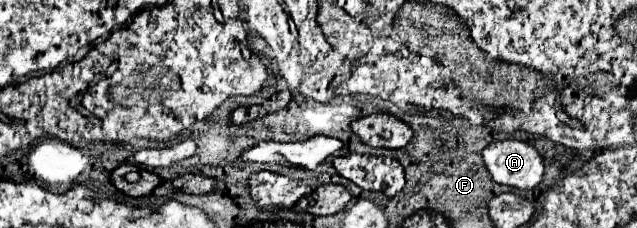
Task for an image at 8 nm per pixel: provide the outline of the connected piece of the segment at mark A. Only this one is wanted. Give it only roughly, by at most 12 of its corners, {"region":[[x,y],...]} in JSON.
{"region":[[492,142],[480,156],[496,184],[530,190],[542,156],[528,142]]}

